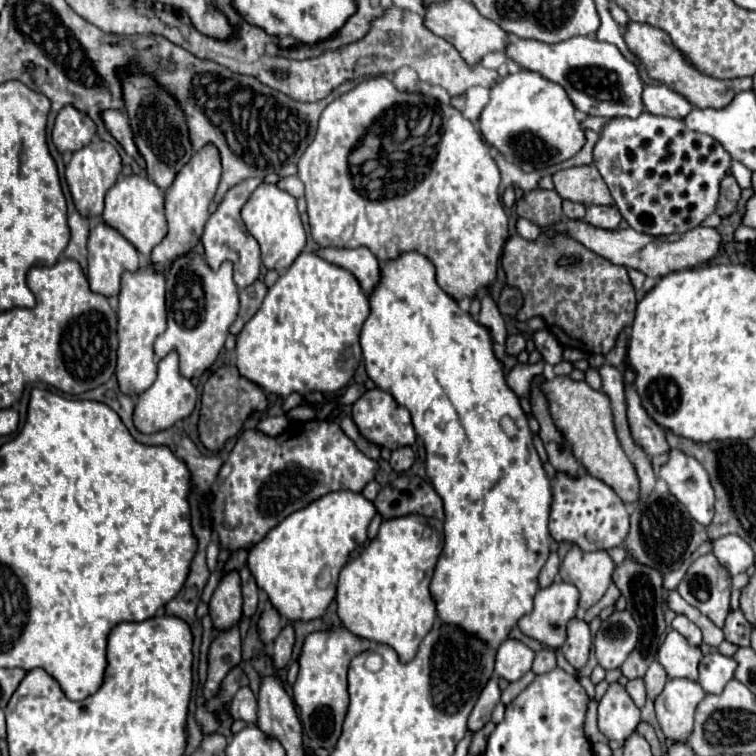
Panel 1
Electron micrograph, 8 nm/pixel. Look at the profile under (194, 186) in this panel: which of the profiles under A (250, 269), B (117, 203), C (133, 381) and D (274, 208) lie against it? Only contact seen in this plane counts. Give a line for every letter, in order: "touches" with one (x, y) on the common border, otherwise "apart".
A: touches (204, 227)
B: touches (167, 225)
C: touches (155, 266)
D: apart

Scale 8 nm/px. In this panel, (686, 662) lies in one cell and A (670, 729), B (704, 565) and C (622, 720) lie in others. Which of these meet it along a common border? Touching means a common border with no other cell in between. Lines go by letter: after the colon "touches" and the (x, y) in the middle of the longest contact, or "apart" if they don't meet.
A: touches (683, 677)
B: apart
C: apart

